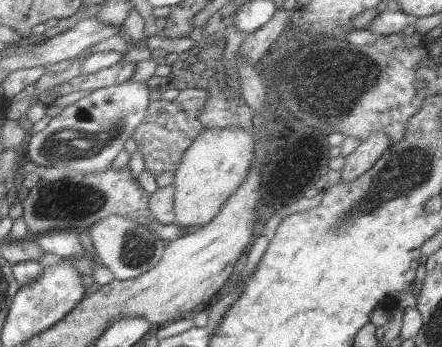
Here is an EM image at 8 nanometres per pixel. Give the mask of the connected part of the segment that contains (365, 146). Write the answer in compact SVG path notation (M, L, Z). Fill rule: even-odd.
M376 132L360 142L345 158L340 170L340 181L352 182L376 163L380 154L391 145L390 138Z

